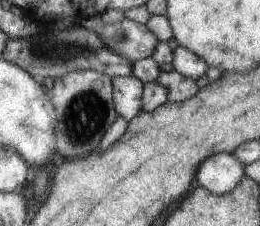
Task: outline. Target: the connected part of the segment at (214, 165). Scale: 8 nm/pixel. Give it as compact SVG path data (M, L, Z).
M213 154L207 162L203 162L203 166L199 166L195 182L211 194L220 195L233 190L243 177L243 164L233 154Z

